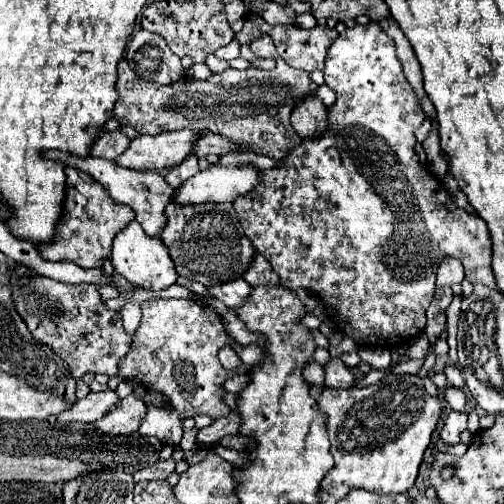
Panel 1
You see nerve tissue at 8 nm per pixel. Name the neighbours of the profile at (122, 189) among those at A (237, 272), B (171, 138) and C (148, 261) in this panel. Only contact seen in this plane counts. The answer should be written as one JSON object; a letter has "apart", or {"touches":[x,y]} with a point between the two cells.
{"A":{"touches":[165,218]},"B":{"touches":[137,169]},"C":{"touches":[144,230]}}

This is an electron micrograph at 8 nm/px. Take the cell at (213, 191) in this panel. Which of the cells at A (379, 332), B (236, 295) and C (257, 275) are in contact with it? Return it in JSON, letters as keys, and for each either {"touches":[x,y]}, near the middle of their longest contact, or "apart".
{"A":{"touches":[249,190]},"B":"apart","C":"apart"}

